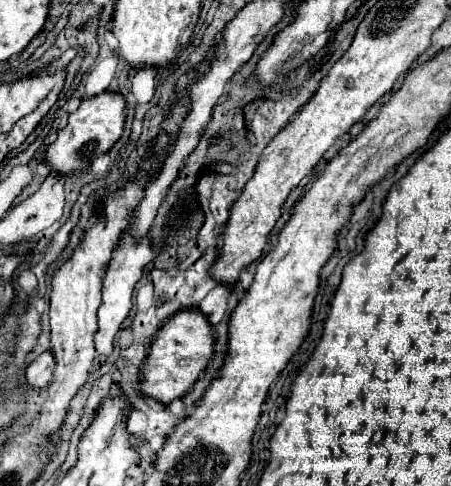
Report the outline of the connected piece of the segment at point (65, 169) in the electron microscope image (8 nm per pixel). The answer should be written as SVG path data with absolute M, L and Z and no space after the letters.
M105 91L91 99L83 99L79 109L69 115L67 127L59 131L57 141L47 149L45 165L49 171L59 171L63 175L71 175L73 171L81 171L89 167L99 155L107 153L113 143L121 137L125 125L125 99L119 93Z

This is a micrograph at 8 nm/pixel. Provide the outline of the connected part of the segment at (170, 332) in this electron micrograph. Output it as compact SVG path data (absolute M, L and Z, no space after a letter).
M185 309L169 317L169 321L165 321L155 335L149 355L139 369L141 393L145 397L157 399L161 405L169 405L171 401L183 397L209 365L213 357L213 343L213 329L207 323L207 317L199 311Z

